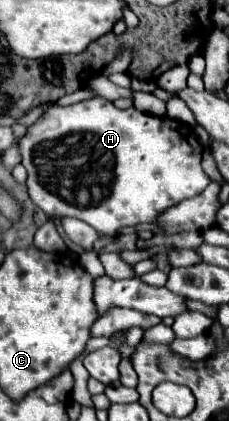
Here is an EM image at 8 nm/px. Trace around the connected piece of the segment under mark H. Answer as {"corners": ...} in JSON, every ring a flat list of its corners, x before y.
{"corners":[[102,97,48,109,34,125,28,127,24,139,20,139,20,153,22,165,28,171,26,185,30,199,50,217,76,217,92,225,102,235,94,243,96,251,112,243,122,227,152,223,166,209,202,193,210,185,210,177,200,165,202,145,188,125,176,123,170,117,140,113,134,107,116,109]]}

